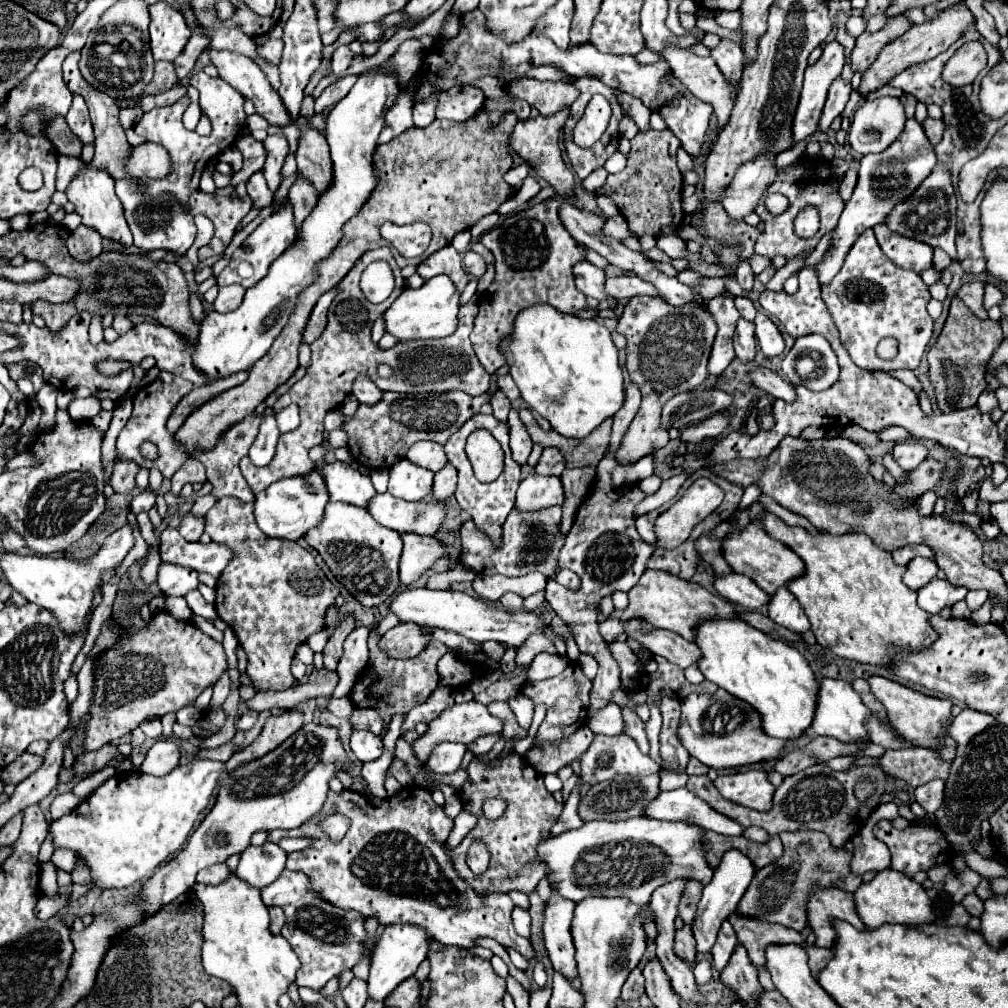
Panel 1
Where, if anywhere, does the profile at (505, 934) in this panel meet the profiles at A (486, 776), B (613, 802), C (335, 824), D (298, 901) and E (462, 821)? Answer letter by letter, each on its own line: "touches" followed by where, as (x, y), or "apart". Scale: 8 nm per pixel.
A: touches (460, 874)
B: apart
C: touches (324, 832)
D: touches (323, 899)
E: touches (448, 835)

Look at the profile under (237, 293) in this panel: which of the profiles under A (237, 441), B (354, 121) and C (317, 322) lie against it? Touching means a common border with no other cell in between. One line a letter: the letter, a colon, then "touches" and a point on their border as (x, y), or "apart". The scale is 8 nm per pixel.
A: apart
B: touches (230, 310)
C: apart

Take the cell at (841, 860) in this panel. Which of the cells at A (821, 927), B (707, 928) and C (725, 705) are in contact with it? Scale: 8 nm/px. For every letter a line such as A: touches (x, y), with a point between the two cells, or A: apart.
A: touches (805, 904)
B: touches (745, 891)
C: apart

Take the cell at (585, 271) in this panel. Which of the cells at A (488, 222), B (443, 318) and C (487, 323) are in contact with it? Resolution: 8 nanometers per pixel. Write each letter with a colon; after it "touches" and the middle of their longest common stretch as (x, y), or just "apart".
A: apart
B: apart
C: touches (574, 280)

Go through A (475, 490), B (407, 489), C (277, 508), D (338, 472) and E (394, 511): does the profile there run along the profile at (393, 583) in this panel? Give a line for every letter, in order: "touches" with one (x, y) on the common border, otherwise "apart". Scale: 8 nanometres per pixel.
A: apart
B: apart
C: touches (320, 522)
D: touches (349, 503)
E: touches (380, 523)

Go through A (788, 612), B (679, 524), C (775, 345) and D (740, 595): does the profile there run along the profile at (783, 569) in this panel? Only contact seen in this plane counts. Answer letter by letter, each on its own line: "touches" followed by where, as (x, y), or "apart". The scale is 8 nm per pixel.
A: touches (778, 588)
B: apart
C: apart
D: touches (753, 581)

